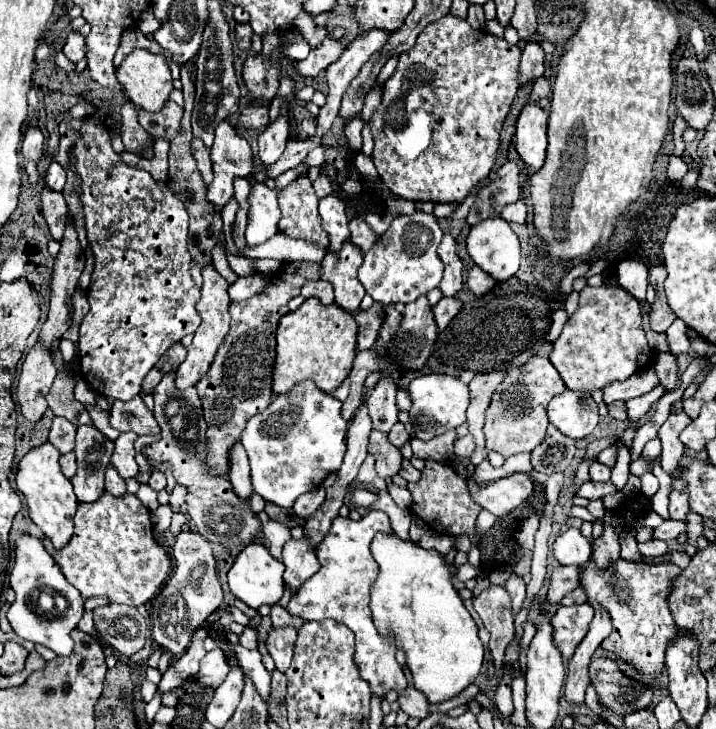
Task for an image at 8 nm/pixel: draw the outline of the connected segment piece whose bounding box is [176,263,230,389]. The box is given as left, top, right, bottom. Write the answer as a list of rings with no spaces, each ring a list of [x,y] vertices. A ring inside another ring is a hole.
[[[212,263],[204,265],[202,269],[202,277],[204,277],[204,285],[202,285],[202,297],[196,305],[200,317],[202,317],[202,325],[196,329],[194,333],[194,341],[188,347],[188,355],[184,359],[184,363],[178,367],[176,371],[176,387],[190,387],[196,385],[198,379],[202,379],[216,355],[218,345],[226,339],[228,331],[230,331],[230,315],[228,315],[228,305],[230,305],[230,297],[228,297],[228,287],[230,283],[214,269]]]

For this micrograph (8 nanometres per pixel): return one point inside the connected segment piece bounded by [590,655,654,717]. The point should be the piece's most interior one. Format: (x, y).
(618, 693)

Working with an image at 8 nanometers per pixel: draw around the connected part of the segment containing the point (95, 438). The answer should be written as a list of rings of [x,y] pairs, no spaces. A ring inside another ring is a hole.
[[[78,425],[76,431],[76,461],[78,471],[72,477],[74,493],[78,501],[92,501],[104,491],[104,469],[110,463],[114,443],[96,431],[92,425]]]

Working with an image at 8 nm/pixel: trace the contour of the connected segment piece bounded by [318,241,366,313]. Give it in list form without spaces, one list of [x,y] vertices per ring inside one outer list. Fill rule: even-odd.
[[[344,241],[342,249],[336,253],[326,253],[320,263],[320,279],[330,281],[336,293],[336,305],[354,313],[366,295],[362,283],[358,283],[358,269],[364,255],[352,241]]]

